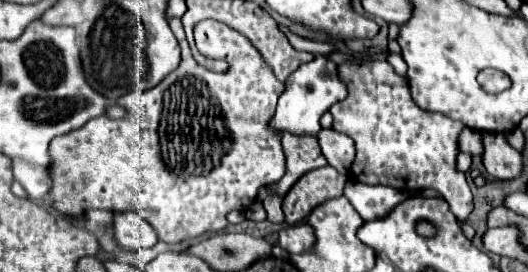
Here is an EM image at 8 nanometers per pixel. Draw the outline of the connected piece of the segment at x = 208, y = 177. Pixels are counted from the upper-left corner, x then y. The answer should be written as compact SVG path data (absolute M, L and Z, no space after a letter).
M171 17L169 27L179 41L181 63L157 87L141 93L143 109L139 109L139 113L119 121L103 115L51 141L53 191L43 199L45 205L73 217L89 209L107 209L113 213L135 211L153 225L161 241L181 243L203 233L225 229L229 225L229 211L245 211L249 203L255 201L259 187L277 183L285 175L281 133L269 125L275 115L277 99L285 91L285 83L275 77L253 43L235 29L231 29L233 61L225 73L213 73L193 61L181 19Z

